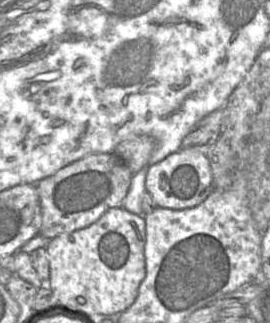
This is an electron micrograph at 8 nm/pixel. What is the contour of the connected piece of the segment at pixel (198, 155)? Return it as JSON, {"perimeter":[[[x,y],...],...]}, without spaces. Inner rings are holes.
{"perimeter":[[[179,149],[164,160],[149,166],[145,187],[157,207],[172,210],[193,208],[201,204],[213,191],[213,174],[210,161],[201,152]]]}

